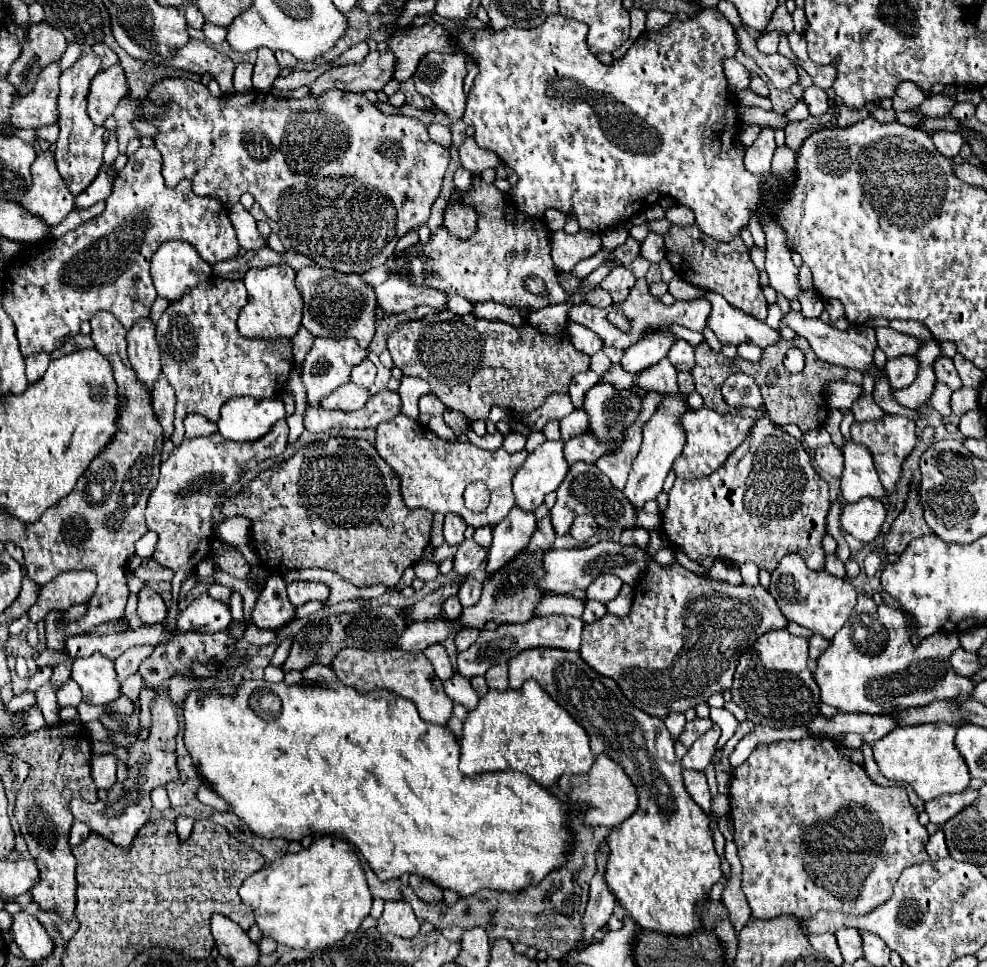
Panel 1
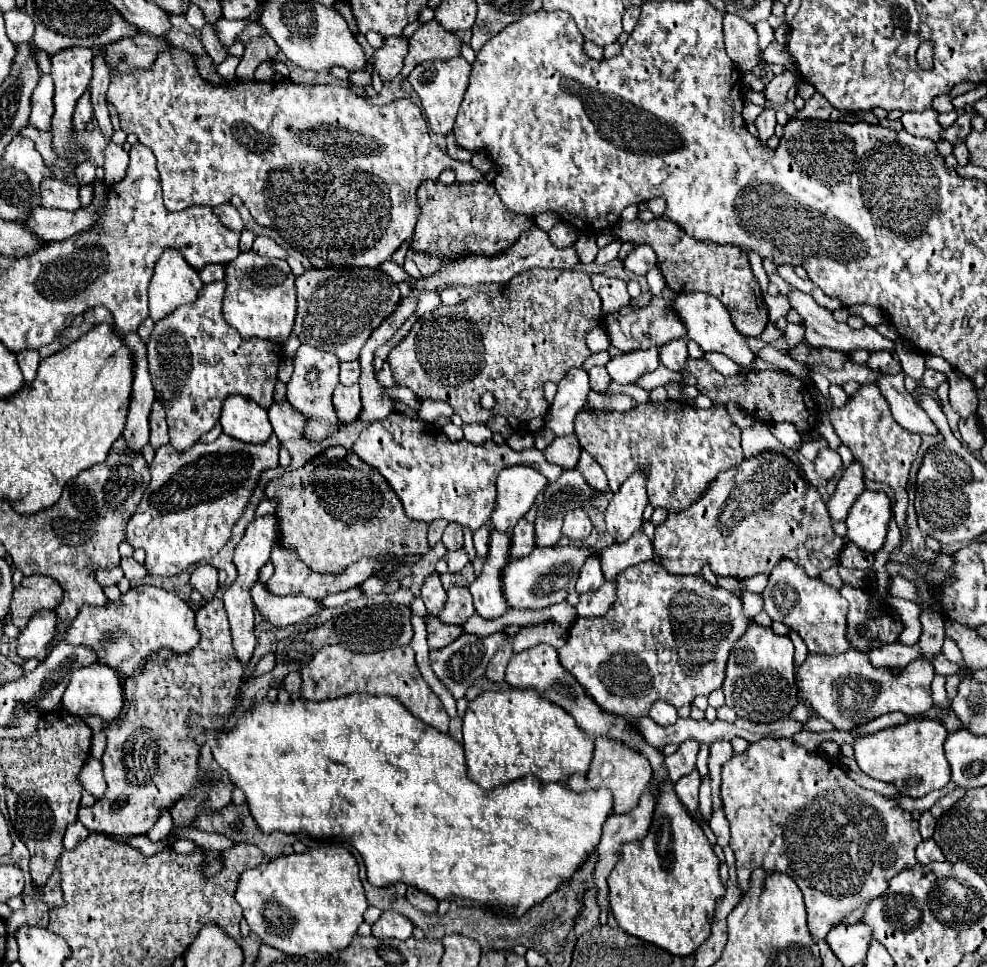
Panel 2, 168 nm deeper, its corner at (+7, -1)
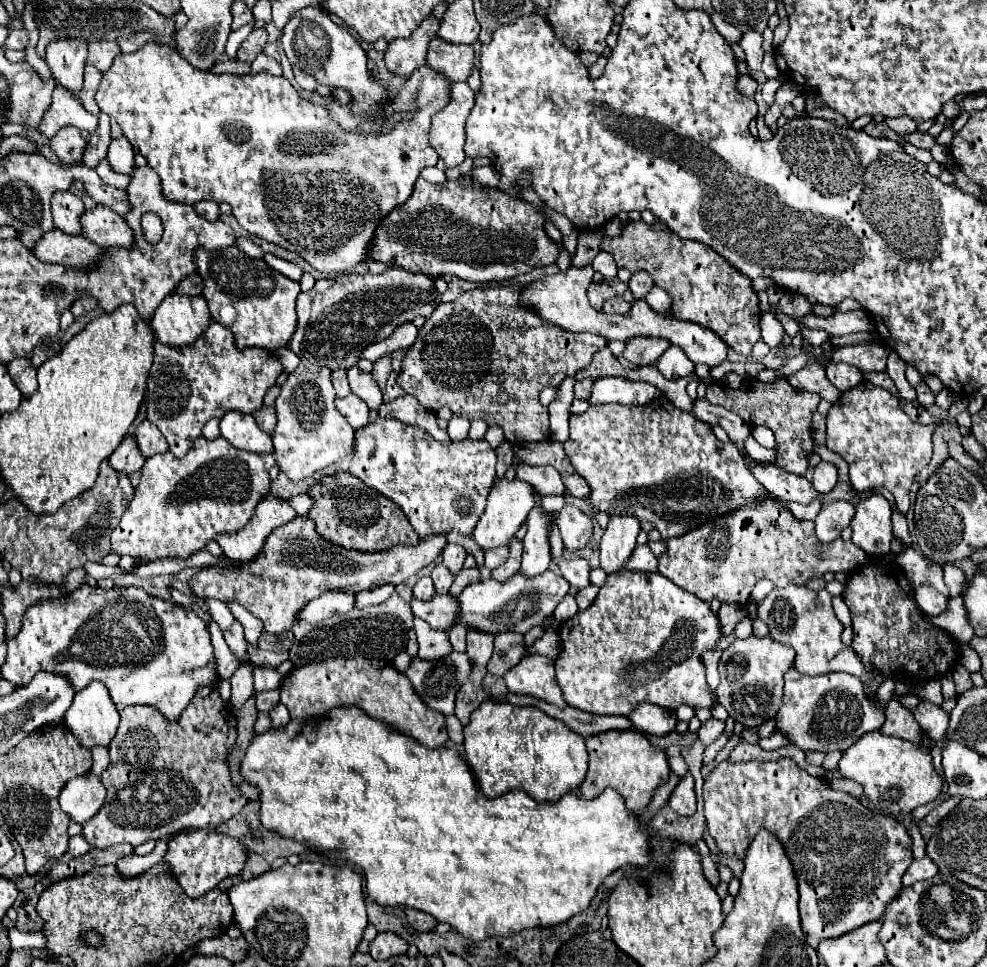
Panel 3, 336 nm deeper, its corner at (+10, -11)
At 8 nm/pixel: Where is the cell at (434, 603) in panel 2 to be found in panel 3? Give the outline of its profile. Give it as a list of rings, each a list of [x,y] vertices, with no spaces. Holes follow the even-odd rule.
[[[420,577],[416,581],[416,585],[412,587],[412,593],[418,597],[418,599],[432,599],[434,597],[434,583],[430,577]]]

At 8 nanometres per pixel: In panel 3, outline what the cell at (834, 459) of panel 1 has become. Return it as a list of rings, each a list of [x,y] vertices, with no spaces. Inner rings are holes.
[[[822,461],[820,465],[816,465],[814,469],[814,477],[812,477],[814,489],[820,493],[830,493],[834,489],[834,485],[838,483],[838,471],[832,463]]]

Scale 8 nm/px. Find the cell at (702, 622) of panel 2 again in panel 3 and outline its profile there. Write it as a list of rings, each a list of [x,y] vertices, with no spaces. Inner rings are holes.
[[[624,571],[622,575],[608,575],[606,583],[600,587],[600,593],[596,597],[596,601],[584,609],[578,611],[576,617],[564,621],[560,625],[560,641],[562,641],[562,653],[556,659],[556,679],[558,685],[564,693],[564,699],[568,705],[588,711],[588,713],[596,713],[596,715],[628,715],[638,703],[654,703],[658,707],[676,711],[680,705],[690,705],[690,707],[712,707],[716,703],[716,699],[712,697],[708,685],[706,685],[706,667],[702,663],[702,653],[710,651],[716,647],[720,635],[720,625],[718,625],[718,617],[710,611],[710,605],[702,599],[698,599],[696,595],[680,589],[678,585],[674,585],[670,579],[666,579],[660,573],[642,573],[642,571]]]

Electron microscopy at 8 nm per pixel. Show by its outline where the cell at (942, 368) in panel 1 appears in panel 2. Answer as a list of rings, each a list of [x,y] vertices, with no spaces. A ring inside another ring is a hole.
[[[927,369],[925,375],[923,375],[923,385],[927,389],[937,389],[945,381],[947,381],[947,377],[943,373],[939,373],[939,371],[933,371],[933,369]]]

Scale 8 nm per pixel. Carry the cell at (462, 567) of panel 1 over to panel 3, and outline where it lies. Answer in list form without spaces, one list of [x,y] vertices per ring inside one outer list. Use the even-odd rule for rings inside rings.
[[[444,563],[436,565],[430,577],[432,577],[432,581],[434,581],[436,593],[442,593],[442,595],[448,593],[448,589],[450,589],[450,585],[452,585],[452,581],[454,581],[454,575],[448,571],[448,567],[444,567]]]

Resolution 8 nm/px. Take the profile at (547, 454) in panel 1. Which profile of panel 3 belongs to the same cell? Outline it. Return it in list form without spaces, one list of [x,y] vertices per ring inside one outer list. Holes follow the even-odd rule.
[[[500,479],[500,481],[496,481],[494,487],[490,489],[486,511],[482,513],[480,521],[476,523],[476,527],[472,531],[472,539],[478,543],[478,547],[482,551],[490,551],[494,547],[508,545],[510,539],[514,537],[514,533],[526,521],[526,517],[528,517],[528,513],[532,511],[534,505],[536,505],[536,499],[532,495],[532,487],[526,481],[520,481],[520,479],[514,479],[514,481]]]

